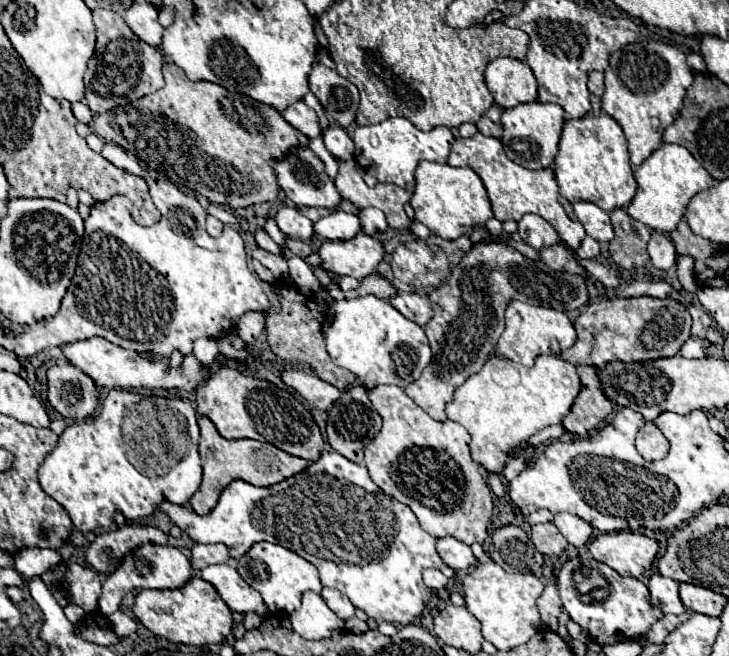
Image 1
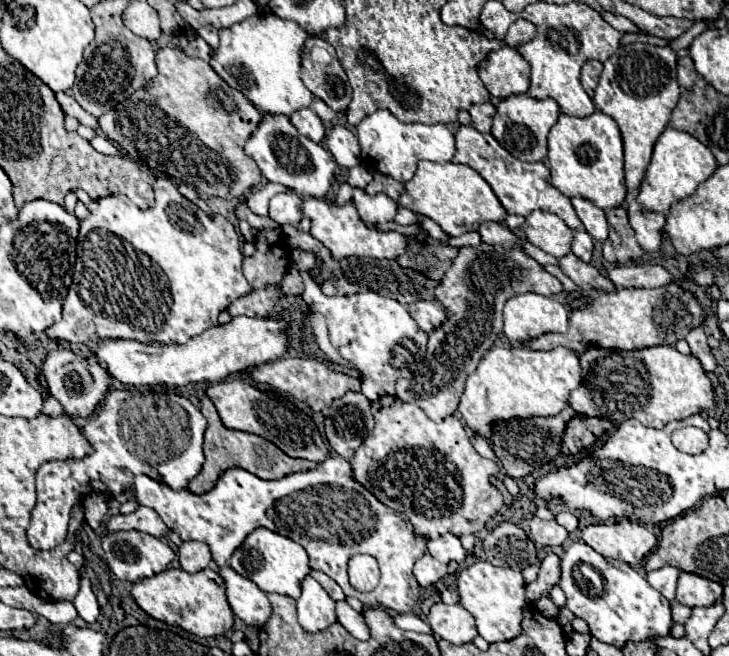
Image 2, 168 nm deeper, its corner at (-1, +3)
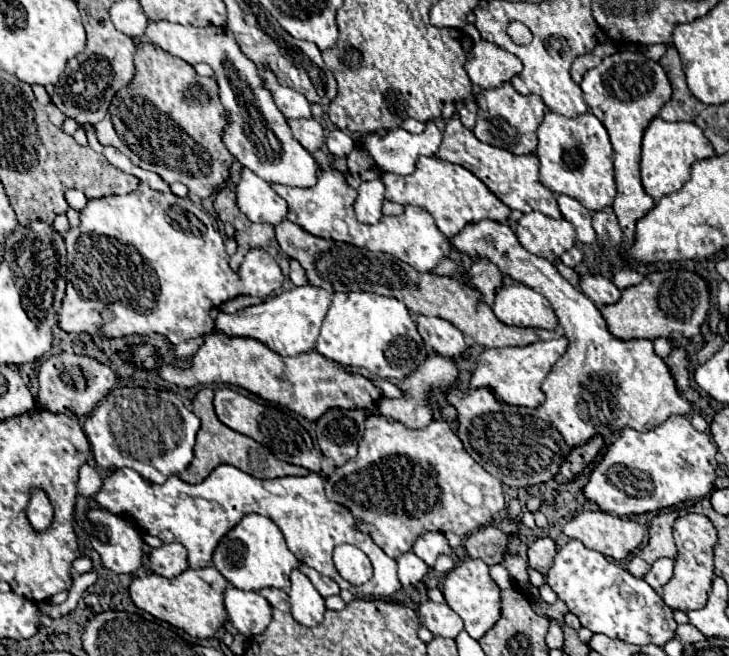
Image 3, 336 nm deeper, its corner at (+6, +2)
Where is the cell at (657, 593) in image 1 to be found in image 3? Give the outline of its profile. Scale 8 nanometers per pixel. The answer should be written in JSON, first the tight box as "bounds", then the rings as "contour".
{"bounds":[645,557,675,593],"contour":[[[663,557],[663,559],[655,561],[653,567],[651,567],[651,571],[645,575],[645,581],[647,581],[657,593],[661,593],[663,585],[673,577],[673,563],[675,563],[673,559]]]}

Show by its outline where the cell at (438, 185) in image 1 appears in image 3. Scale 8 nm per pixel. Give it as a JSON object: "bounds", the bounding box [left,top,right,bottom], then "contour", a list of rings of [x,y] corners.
{"bounds":[381,157,511,237],"contour":[[[421,157],[411,175],[399,177],[393,173],[383,173],[381,181],[385,185],[385,199],[401,205],[417,205],[421,209],[427,209],[433,215],[439,231],[447,237],[455,237],[465,225],[477,223],[481,219],[507,223],[511,213],[511,209],[501,199],[497,199],[487,189],[487,185],[471,171],[461,165],[441,161],[439,157]]]}

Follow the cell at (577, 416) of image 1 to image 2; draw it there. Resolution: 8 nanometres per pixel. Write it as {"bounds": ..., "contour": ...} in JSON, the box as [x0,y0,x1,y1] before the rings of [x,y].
{"bounds":[562,416,612,454],"contour":[[[574,416],[570,424],[566,424],[566,432],[562,436],[562,452],[576,454],[586,446],[594,444],[598,436],[612,428],[612,422],[596,416]]]}

